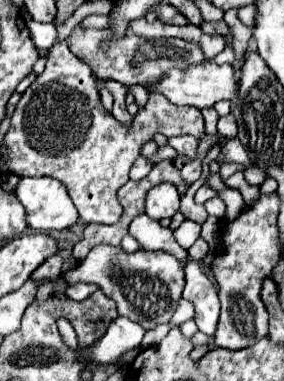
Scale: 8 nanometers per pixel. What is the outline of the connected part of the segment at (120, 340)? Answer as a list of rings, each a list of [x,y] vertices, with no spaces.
[[[117,317],[109,325],[105,337],[93,344],[93,351],[85,349],[85,351],[79,351],[79,355],[83,359],[93,357],[95,363],[103,363],[103,365],[119,363],[125,351],[131,351],[141,343],[143,335],[145,335],[145,329],[139,323],[133,323],[125,317]]]

